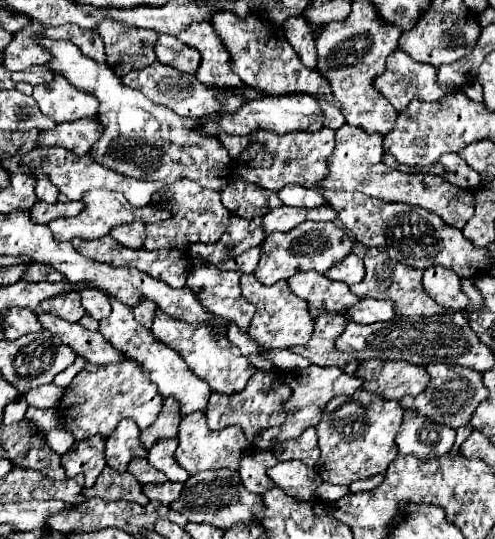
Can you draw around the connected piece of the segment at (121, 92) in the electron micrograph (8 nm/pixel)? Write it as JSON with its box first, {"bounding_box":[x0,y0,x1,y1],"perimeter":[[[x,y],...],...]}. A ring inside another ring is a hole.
{"bounding_box":[39,37,231,191],"perimeter":[[[41,37],[39,43],[45,45],[47,51],[53,51],[53,59],[49,61],[49,67],[53,71],[59,71],[75,87],[93,93],[101,103],[97,117],[103,121],[105,131],[103,131],[101,139],[89,151],[93,155],[93,159],[97,159],[97,163],[101,163],[103,167],[109,167],[111,171],[117,171],[117,173],[127,175],[131,179],[137,179],[137,181],[159,181],[159,183],[169,185],[169,183],[177,181],[179,177],[187,177],[187,179],[199,183],[201,187],[209,187],[213,191],[223,191],[227,187],[231,157],[217,137],[199,135],[195,131],[195,127],[199,125],[199,119],[185,119],[185,117],[179,117],[177,113],[173,113],[169,107],[161,107],[161,105],[151,103],[139,91],[121,85],[121,79],[113,73],[113,69],[109,65],[97,63],[97,61],[81,55],[79,47],[69,43],[69,41],[49,41],[49,39]]]}

